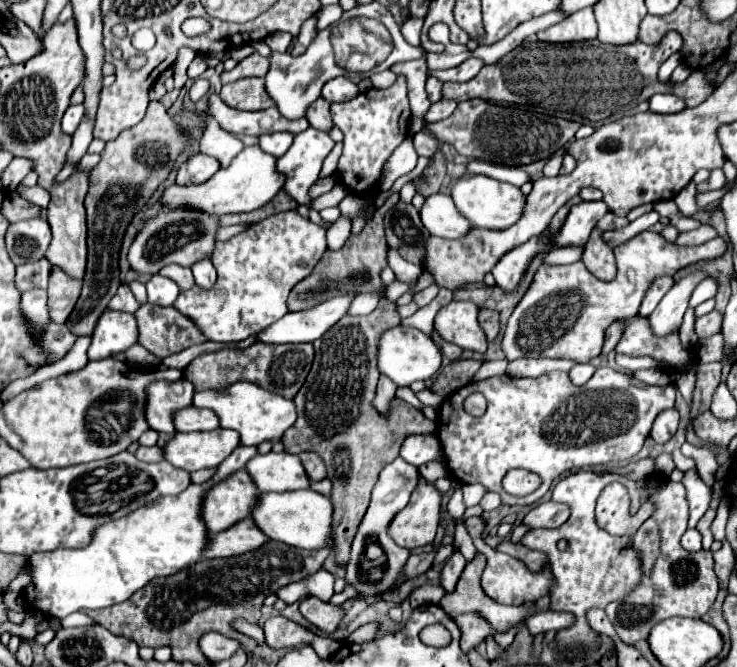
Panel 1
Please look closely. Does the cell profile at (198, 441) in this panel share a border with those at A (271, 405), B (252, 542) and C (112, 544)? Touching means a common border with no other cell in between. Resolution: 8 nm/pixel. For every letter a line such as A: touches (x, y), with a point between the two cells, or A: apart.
A: touches (233, 429)
B: apart
C: touches (229, 455)

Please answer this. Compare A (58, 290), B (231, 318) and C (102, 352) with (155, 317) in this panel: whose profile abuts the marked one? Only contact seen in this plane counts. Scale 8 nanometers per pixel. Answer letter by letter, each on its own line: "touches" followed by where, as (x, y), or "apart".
A: apart
B: touches (191, 320)
C: touches (136, 327)

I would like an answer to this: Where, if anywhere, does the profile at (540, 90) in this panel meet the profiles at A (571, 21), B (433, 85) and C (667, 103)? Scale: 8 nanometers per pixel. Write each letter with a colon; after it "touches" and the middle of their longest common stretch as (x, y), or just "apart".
A: touches (563, 42)
B: touches (441, 90)
C: touches (672, 93)

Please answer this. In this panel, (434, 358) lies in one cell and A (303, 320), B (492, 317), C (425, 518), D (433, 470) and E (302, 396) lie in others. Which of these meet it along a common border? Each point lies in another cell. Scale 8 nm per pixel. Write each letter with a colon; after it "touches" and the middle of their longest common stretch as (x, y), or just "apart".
A: apart
B: apart
C: apart
D: apart
E: touches (376, 362)

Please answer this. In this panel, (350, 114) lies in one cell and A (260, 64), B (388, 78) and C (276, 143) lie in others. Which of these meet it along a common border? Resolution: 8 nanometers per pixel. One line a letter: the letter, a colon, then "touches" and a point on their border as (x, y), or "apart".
A: apart
B: touches (385, 88)
C: apart

